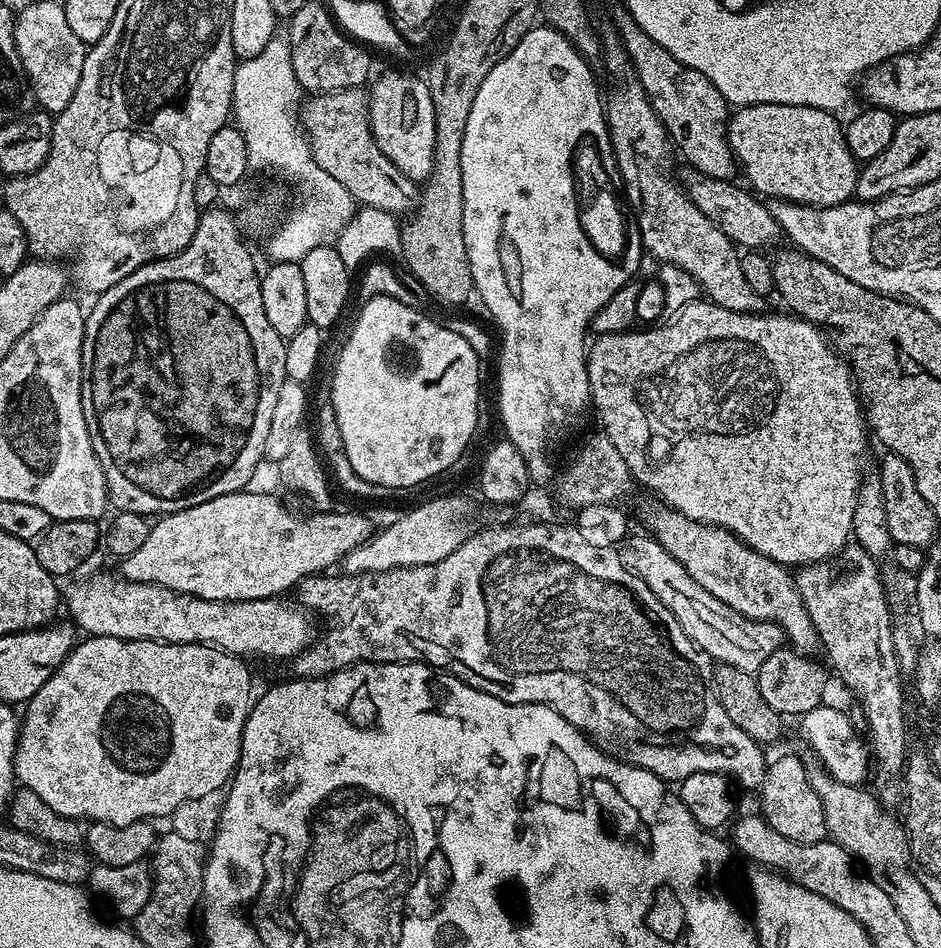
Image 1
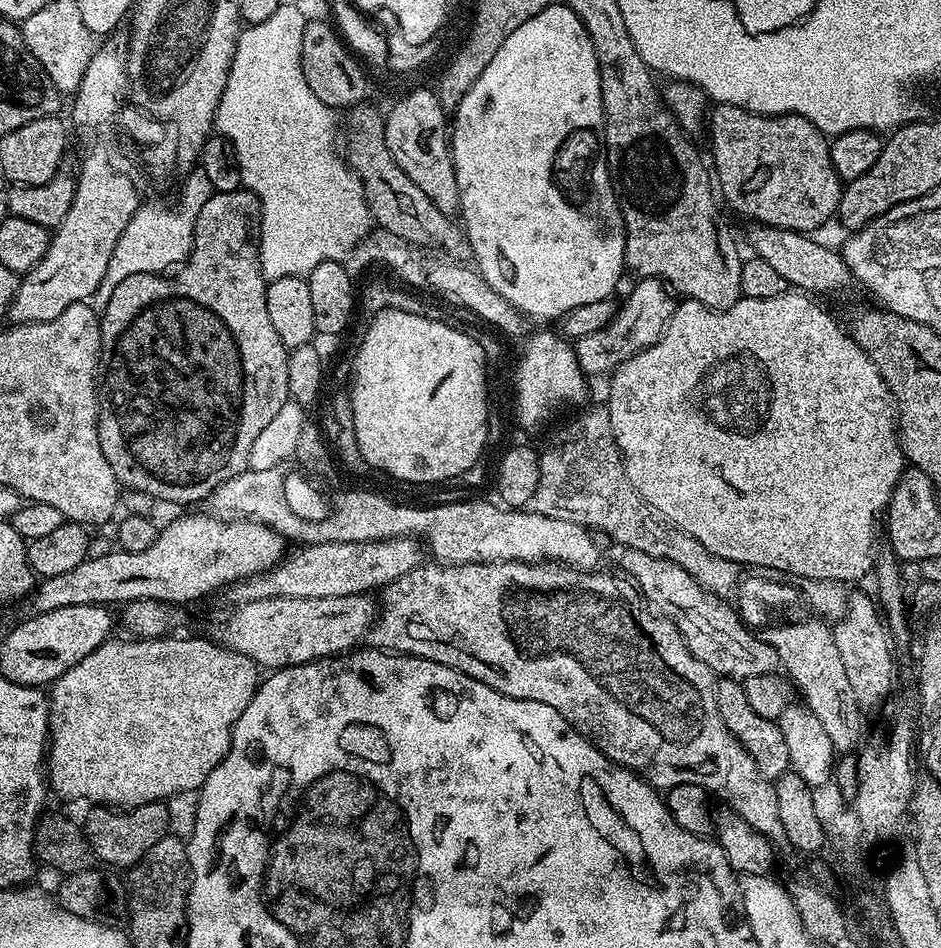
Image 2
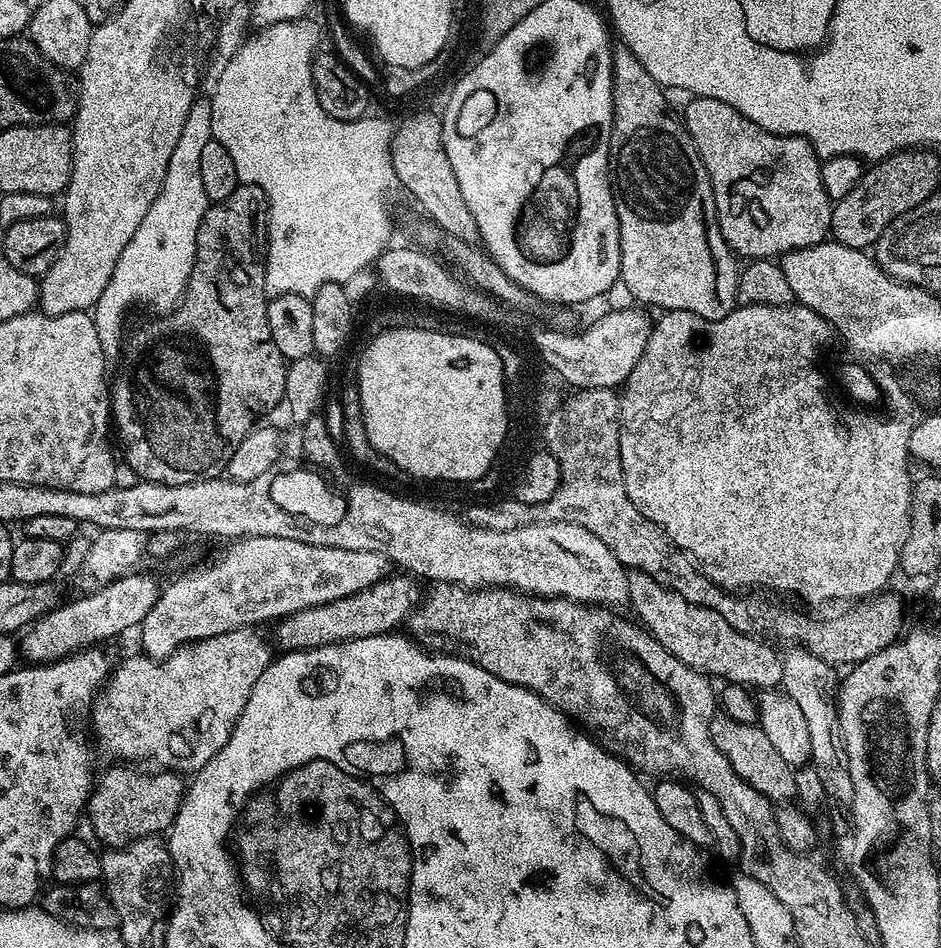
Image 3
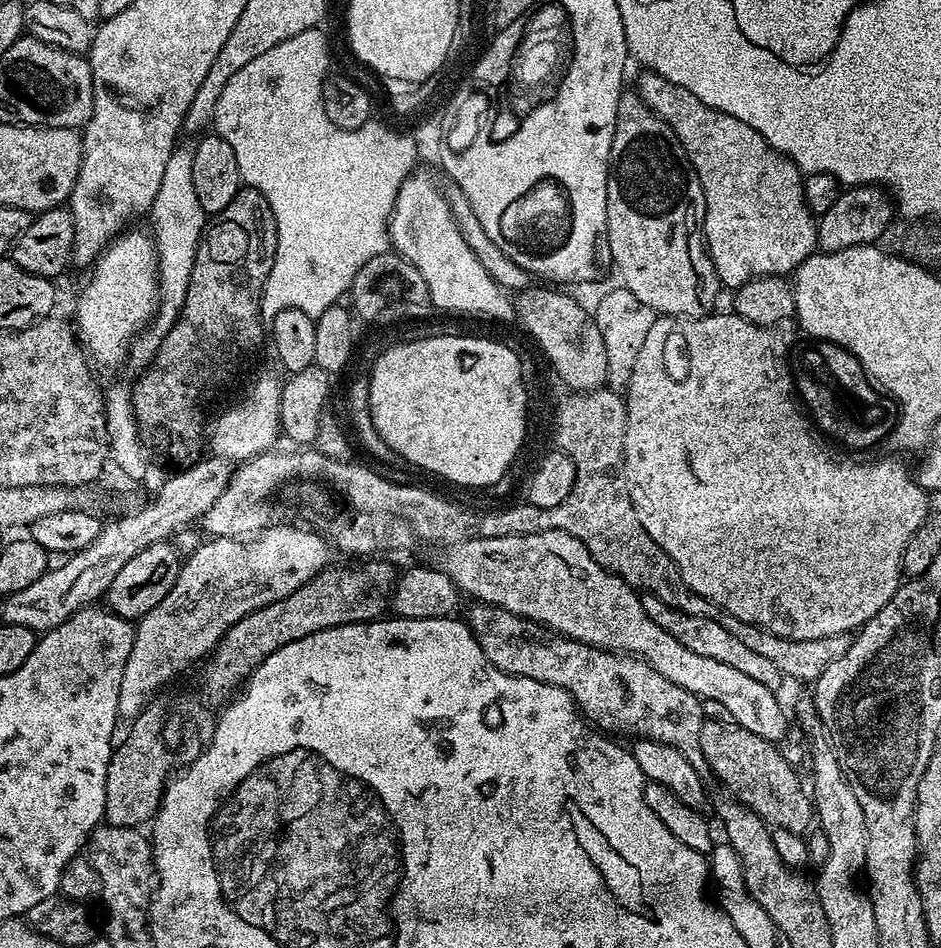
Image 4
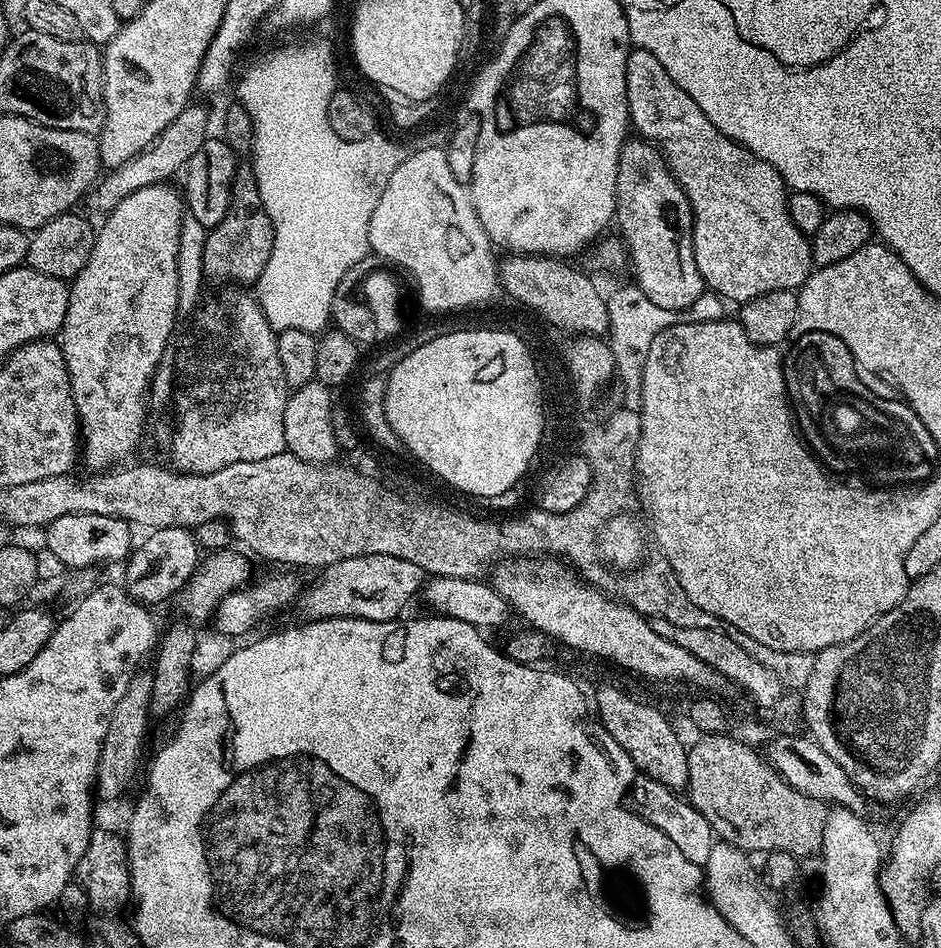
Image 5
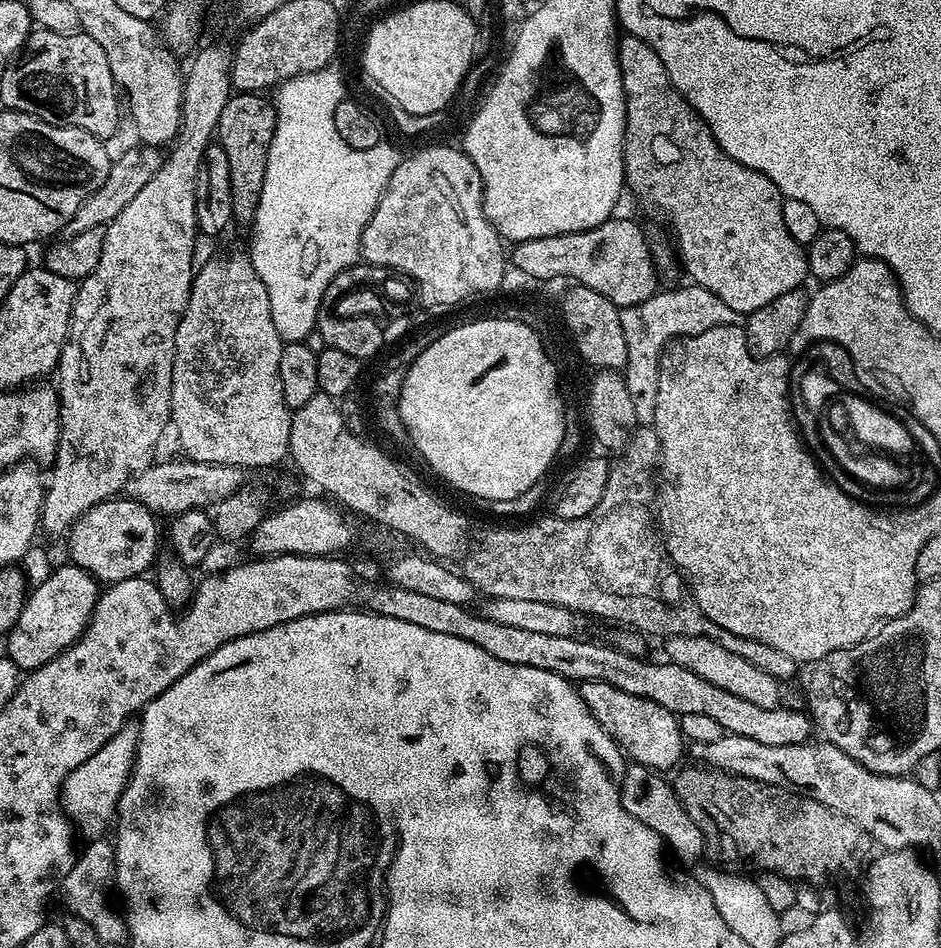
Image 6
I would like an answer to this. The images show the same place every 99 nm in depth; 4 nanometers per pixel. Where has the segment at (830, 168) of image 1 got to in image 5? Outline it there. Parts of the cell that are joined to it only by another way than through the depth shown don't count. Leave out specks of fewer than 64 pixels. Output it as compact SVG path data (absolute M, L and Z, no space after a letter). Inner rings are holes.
M633 47L629 51L626 58L626 98L628 99L628 118L635 135L655 144L663 152L668 168L676 176L676 181L682 186L689 202L692 203L694 262L698 262L698 270L702 274L705 285L725 301L731 302L733 300L733 305L736 306L746 303L747 300L758 298L762 294L770 294L778 290L786 290L787 292L799 290L814 271L812 246L809 237L804 236L802 230L798 230L798 226L794 226L794 222L790 222L790 214L788 213L789 189L783 178L780 177L780 172L774 170L774 166L762 162L762 158L750 154L750 150L746 150L742 145L735 144L730 138L726 138L726 134L722 134L722 130L718 130L718 126L714 126L714 122L710 122L710 118L706 118L706 114L702 114L698 102L694 102L694 98L690 98L690 94L686 94L686 90L682 90L682 86L678 86L678 82L674 82L674 78L670 78L670 74L666 74L666 66L662 66L662 62L658 62L658 58L654 58L654 54L650 54L650 50Z

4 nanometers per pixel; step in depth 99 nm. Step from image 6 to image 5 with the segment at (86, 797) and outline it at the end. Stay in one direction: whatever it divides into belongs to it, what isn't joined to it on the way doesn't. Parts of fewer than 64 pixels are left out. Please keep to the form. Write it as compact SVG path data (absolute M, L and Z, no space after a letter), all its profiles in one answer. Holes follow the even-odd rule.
M138 674L130 682L126 694L114 706L114 714L110 718L110 726L106 730L106 738L102 742L102 750L96 767L96 782L94 792L104 800L116 800L123 794L136 770L136 762L140 751L144 748L144 735L150 721L149 704L151 702L152 677L148 674Z

